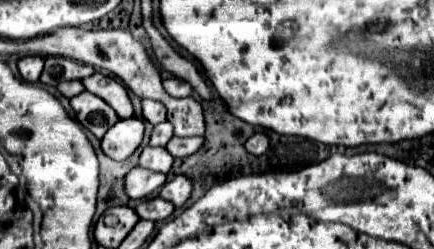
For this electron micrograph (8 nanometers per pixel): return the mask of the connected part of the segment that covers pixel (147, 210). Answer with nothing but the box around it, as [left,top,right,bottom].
[136,196,176,222]

